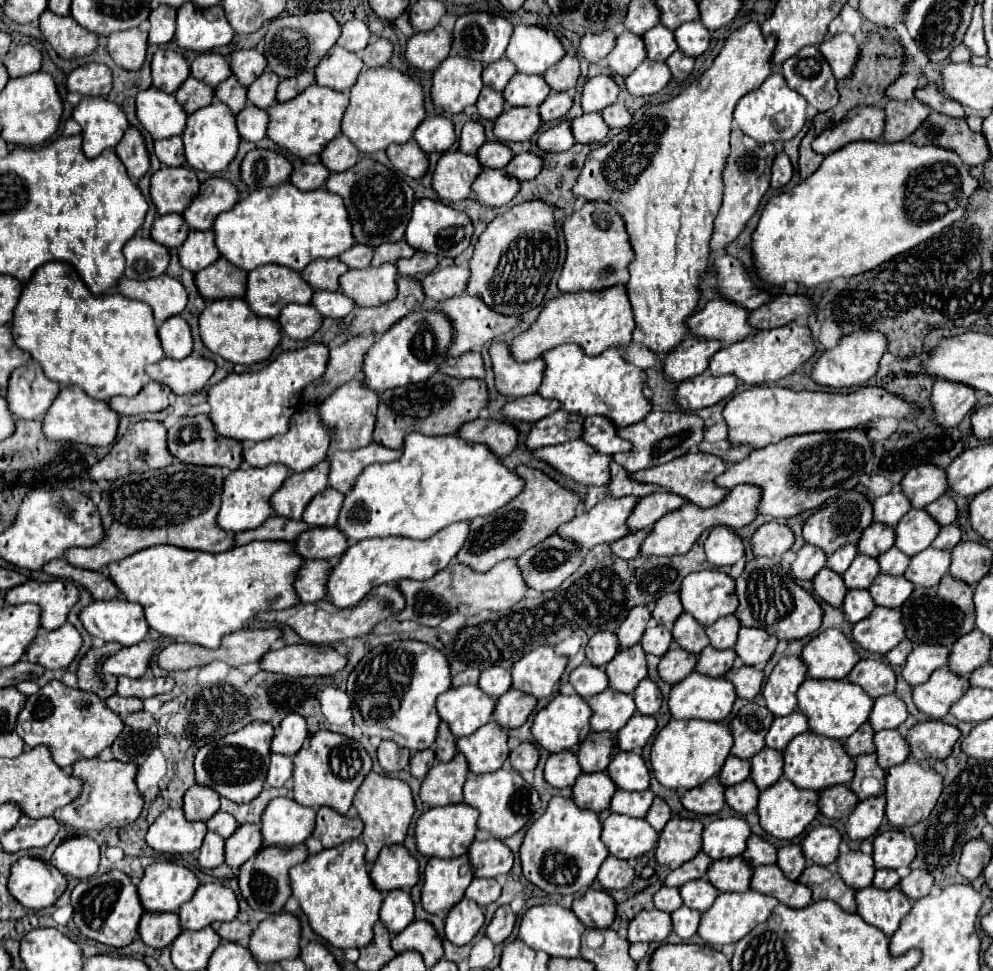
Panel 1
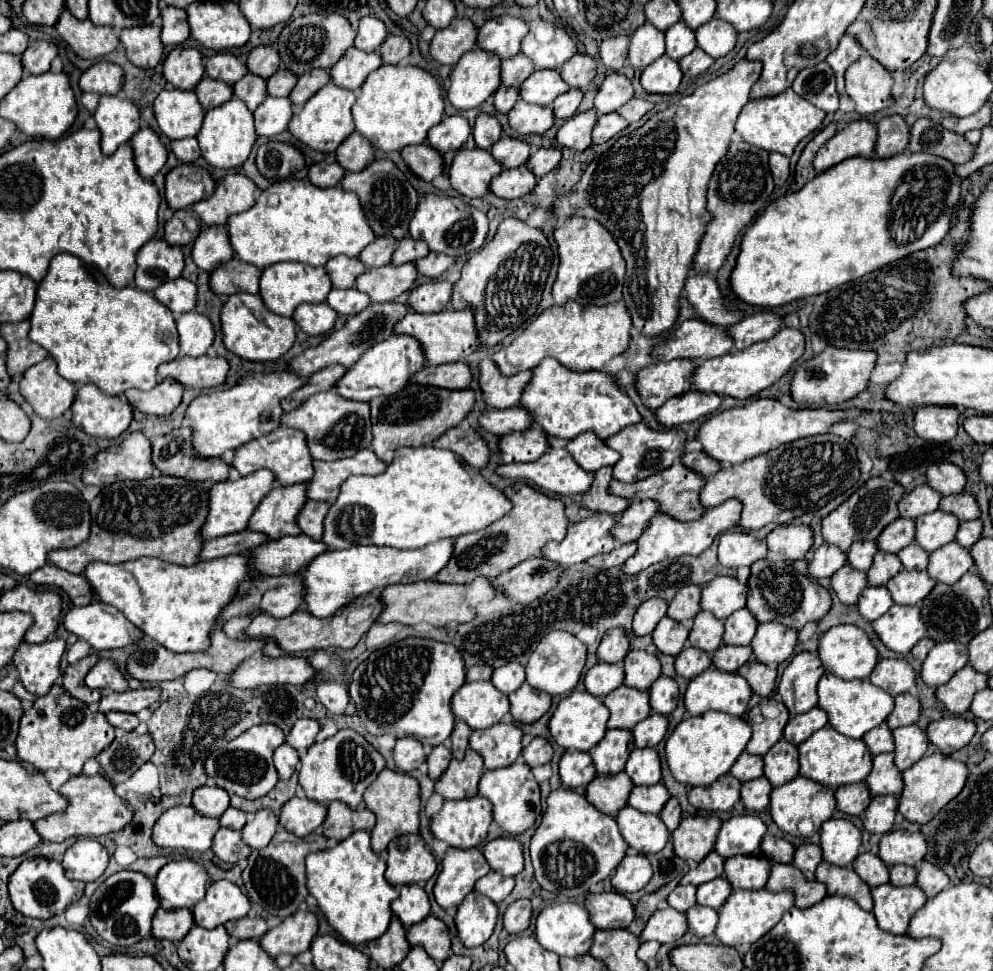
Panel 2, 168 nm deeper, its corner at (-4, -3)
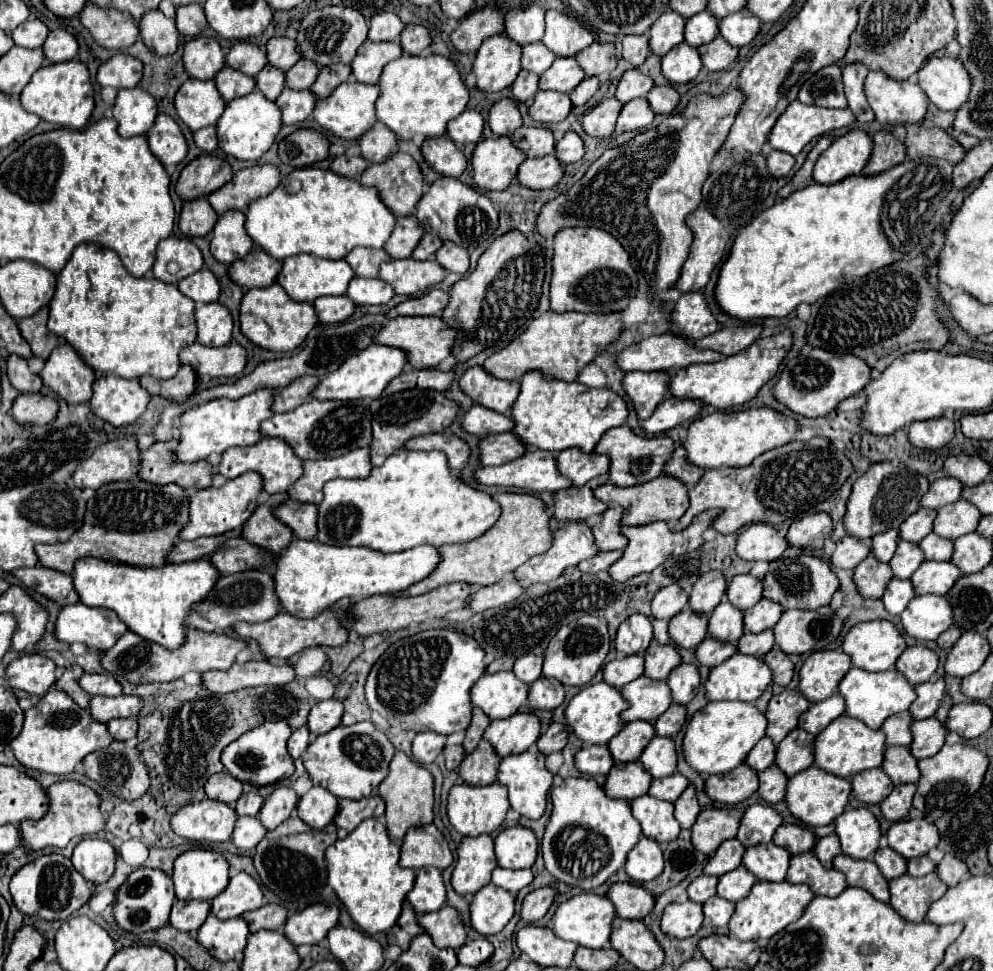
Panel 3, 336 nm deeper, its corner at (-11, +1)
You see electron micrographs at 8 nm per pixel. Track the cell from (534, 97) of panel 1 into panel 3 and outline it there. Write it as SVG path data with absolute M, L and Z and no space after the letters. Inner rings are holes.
M556 57L556 61L550 65L550 69L542 73L542 77L540 77L540 89L542 91L568 89L568 91L560 91L560 93L570 93L584 77L586 75L576 65L574 57Z

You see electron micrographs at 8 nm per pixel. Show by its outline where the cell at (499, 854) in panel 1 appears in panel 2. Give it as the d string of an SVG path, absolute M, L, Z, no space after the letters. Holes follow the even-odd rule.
M499 837L489 841L483 847L483 855L491 869L505 877L515 877L523 871L523 847L513 837Z

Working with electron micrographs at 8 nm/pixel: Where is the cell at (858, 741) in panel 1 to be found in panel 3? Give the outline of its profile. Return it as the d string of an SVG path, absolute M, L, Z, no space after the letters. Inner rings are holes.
M908 711L904 713L896 713L892 717L888 717L884 721L884 725L880 727L886 735L886 745L910 745L912 743L912 735L910 735L910 723L912 717Z

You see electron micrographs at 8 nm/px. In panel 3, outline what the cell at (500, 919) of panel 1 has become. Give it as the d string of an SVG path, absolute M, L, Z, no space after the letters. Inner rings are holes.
M542 887L542 889L528 893L522 901L520 919L524 923L534 923L534 921L542 919L546 915L548 907L552 905L552 899L554 899L554 889L550 889L550 887Z

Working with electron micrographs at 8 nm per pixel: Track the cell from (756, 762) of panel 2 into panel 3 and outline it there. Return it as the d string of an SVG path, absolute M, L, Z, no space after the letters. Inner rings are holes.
M762 737L754 745L752 753L748 753L746 765L750 765L754 771L764 771L764 769L774 765L774 753L776 753L776 747L774 747L772 739L770 737Z

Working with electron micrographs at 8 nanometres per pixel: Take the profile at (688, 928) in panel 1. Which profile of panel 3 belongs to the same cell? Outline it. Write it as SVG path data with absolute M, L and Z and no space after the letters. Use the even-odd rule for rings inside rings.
M710 897L708 901L702 903L702 907L704 907L704 919L714 927L726 927L734 913L734 903L722 897Z

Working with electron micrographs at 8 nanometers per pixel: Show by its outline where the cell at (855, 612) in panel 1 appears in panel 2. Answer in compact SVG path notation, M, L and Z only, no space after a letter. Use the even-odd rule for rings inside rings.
M867 587L859 597L859 613L867 621L875 621L883 613L887 613L893 607L893 599L887 587Z

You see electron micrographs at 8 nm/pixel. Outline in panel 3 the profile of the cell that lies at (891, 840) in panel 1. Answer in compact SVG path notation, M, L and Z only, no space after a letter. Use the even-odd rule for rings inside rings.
M908 819L894 823L888 833L888 845L902 857L922 857L938 845L938 829L926 819Z

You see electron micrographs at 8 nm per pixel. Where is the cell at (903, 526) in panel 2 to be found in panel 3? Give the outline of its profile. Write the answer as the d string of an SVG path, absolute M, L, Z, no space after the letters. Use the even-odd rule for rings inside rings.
M920 507L916 513L912 513L902 525L900 525L900 539L918 543L932 531L932 521L936 517L936 511Z

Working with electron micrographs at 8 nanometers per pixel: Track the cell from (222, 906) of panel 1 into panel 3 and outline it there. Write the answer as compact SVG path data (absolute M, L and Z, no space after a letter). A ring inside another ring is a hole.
M236 873L230 877L228 887L212 899L210 913L218 919L240 917L246 911L254 911L262 907L262 891L260 885L248 873Z

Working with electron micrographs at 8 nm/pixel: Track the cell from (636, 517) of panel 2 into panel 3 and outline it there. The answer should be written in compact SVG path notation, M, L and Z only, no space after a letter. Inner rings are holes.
M610 505L610 507L604 511L602 521L592 527L596 545L598 545L602 551L624 549L624 547L628 545L628 539L622 535L622 517L624 517L624 507L620 507L620 505Z

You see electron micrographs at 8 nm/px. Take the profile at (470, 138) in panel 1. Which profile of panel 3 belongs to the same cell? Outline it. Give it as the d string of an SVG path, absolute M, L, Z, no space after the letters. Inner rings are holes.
M502 99L490 107L488 127L498 137L512 137L512 133L522 127L522 115L512 99Z

